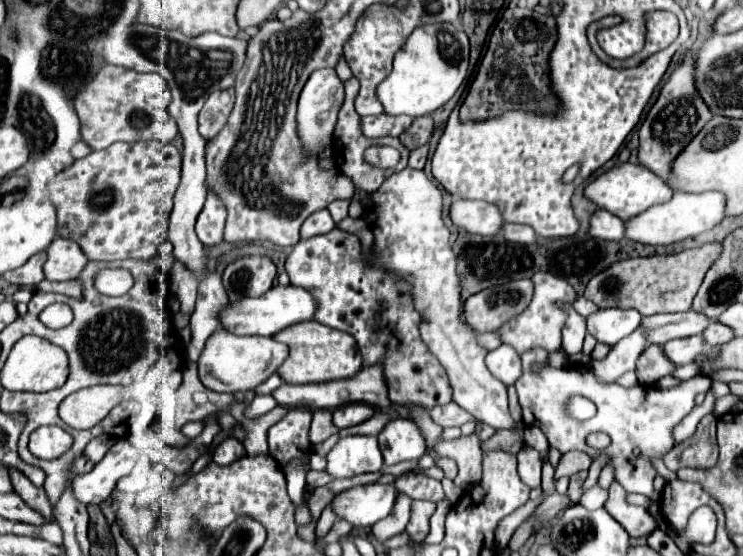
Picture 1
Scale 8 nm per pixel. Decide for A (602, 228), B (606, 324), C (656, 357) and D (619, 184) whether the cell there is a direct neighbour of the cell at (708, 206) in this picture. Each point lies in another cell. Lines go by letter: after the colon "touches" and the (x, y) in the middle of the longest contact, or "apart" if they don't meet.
A: touches (625, 230)
B: apart
C: apart
D: touches (650, 207)

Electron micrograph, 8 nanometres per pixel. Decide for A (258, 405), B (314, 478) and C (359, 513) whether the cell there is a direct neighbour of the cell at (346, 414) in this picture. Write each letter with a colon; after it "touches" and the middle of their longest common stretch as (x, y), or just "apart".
A: apart
B: apart
C: apart

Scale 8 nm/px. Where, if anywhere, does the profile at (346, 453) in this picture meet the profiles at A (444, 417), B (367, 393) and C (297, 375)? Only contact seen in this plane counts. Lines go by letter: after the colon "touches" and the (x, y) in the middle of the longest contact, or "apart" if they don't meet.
A: apart
B: apart
C: apart

